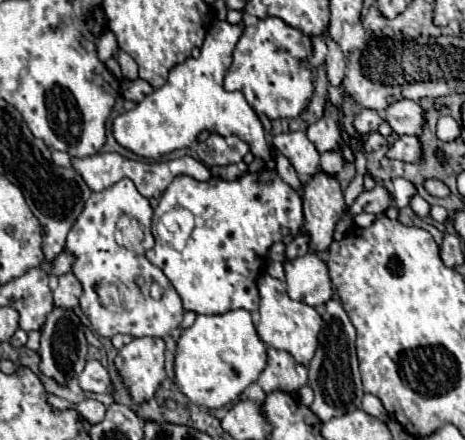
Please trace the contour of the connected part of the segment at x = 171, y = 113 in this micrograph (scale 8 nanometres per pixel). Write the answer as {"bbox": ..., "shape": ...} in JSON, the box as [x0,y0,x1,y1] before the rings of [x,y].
{"bbox":[114,23,274,169],"shape":[[[214,23],[204,39],[206,43],[202,45],[200,59],[188,59],[180,65],[174,65],[164,87],[144,97],[144,101],[132,111],[126,111],[114,119],[116,141],[140,157],[158,159],[176,149],[190,147],[202,131],[220,133],[222,137],[236,135],[248,143],[254,157],[262,157],[266,167],[274,169],[268,139],[256,111],[248,105],[240,91],[230,93],[224,89],[224,77],[232,63],[232,51],[242,31],[244,23]]]}

